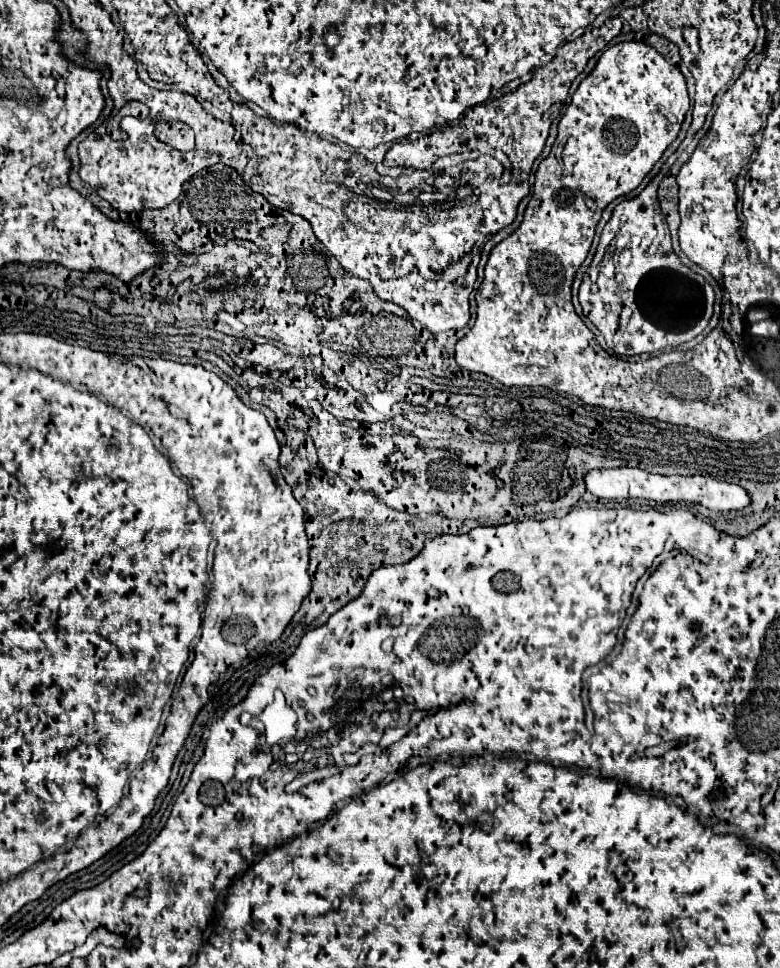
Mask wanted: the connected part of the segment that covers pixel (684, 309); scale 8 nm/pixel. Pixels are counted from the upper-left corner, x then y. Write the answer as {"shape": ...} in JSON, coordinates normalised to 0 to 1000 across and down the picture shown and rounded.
{"shape":[[[836,185],[818,204],[790,212],[785,226],[777,230],[772,239],[762,272],[756,272],[756,276],[751,278],[741,309],[749,319],[749,325],[764,336],[764,340],[774,346],[779,358],[790,367],[805,369],[849,363],[854,358],[867,358],[872,354],[890,350],[905,340],[913,327],[915,299],[900,284],[882,278],[862,259],[856,232],[844,214],[841,185]]]}

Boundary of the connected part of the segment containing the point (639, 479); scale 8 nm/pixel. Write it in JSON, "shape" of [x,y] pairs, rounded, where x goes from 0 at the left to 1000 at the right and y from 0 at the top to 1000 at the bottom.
{"shape":[[[769,485],[769,487],[756,487],[751,493],[751,503],[759,511],[769,515],[803,515],[803,513],[815,513],[815,515],[831,515],[831,518],[885,518],[885,520],[900,520],[908,526],[915,528],[938,528],[938,526],[954,526],[962,520],[959,509],[941,499],[931,497],[918,497],[913,493],[851,493],[851,491],[836,491],[823,485]]]}

